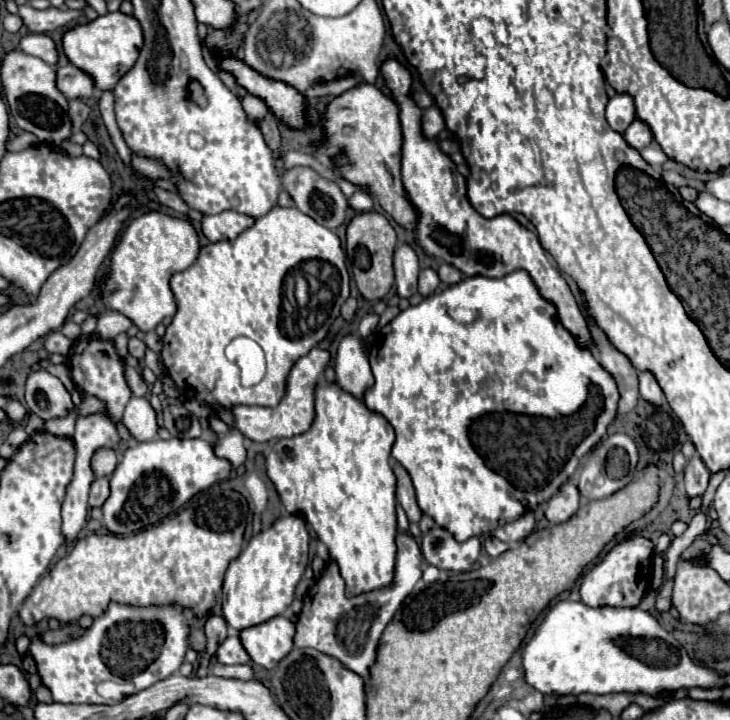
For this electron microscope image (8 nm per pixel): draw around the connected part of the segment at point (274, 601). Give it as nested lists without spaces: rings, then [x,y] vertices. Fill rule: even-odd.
[[[287,515],[277,519],[269,529],[255,535],[249,545],[227,567],[223,581],[223,619],[235,631],[269,621],[271,617],[287,613],[297,583],[309,561],[309,535],[301,515]]]

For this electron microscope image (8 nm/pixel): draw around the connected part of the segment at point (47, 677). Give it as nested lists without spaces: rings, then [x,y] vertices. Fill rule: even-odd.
[[[109,603],[109,609],[93,621],[93,625],[81,635],[79,639],[59,643],[59,645],[47,645],[41,637],[35,637],[31,641],[29,653],[35,659],[41,683],[51,691],[55,701],[71,701],[71,703],[119,703],[123,697],[135,693],[135,685],[139,685],[139,691],[151,687],[153,683],[173,675],[179,665],[185,659],[187,651],[187,635],[189,627],[183,621],[183,609],[177,605],[169,607],[131,607],[131,605],[119,605]],[[101,683],[113,683],[119,685],[119,697],[103,697],[97,691],[97,685]]]

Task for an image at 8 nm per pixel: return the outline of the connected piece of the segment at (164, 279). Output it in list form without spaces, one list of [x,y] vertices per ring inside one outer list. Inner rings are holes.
[[[159,211],[133,219],[111,253],[109,279],[103,285],[105,307],[127,315],[141,331],[153,331],[163,317],[173,317],[177,311],[175,295],[169,287],[171,275],[193,265],[197,255],[199,237],[189,219]]]

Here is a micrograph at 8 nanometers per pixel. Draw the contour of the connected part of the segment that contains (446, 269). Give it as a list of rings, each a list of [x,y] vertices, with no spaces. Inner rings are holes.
[[[441,263],[439,269],[437,269],[437,273],[439,273],[439,279],[441,279],[445,285],[455,285],[455,283],[461,281],[461,273],[459,273],[455,267],[449,267],[447,263]]]

